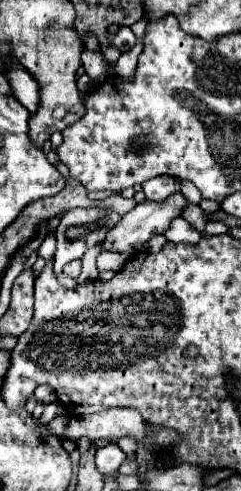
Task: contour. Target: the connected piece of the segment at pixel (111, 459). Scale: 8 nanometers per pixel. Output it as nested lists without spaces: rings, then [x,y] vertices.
[[[108,443],[96,451],[95,464],[98,471],[102,471],[102,475],[112,475],[120,469],[120,465],[126,459],[132,459],[132,457],[124,453],[116,443]]]

